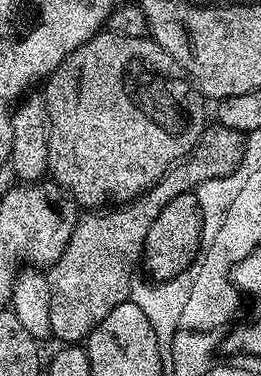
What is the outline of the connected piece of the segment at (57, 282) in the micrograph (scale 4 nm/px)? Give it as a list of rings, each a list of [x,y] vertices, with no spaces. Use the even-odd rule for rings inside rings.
[[[218,123],[205,124],[202,135],[198,139],[198,143],[194,143],[192,150],[181,161],[177,161],[171,169],[168,169],[166,175],[162,175],[162,179],[158,179],[158,183],[147,189],[142,196],[119,207],[109,208],[107,211],[85,212],[77,220],[74,235],[70,235],[70,243],[66,243],[66,251],[62,251],[62,255],[46,273],[50,287],[51,336],[57,337],[57,342],[83,342],[92,329],[98,327],[98,323],[102,323],[102,319],[106,319],[106,315],[110,315],[110,311],[114,311],[114,307],[129,300],[132,282],[137,276],[136,267],[138,271],[146,237],[150,232],[150,227],[154,224],[154,219],[157,219],[162,209],[175,196],[191,193],[202,183],[210,183],[210,179],[222,179],[233,173],[242,163],[245,140],[245,134],[234,131],[230,127],[222,127]]]

